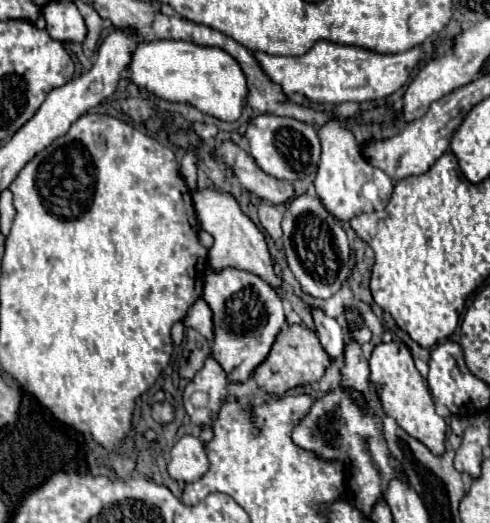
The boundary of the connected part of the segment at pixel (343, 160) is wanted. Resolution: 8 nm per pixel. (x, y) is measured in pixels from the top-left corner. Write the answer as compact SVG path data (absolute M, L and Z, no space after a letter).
M330 121L318 129L318 137L322 141L322 157L314 185L326 211L340 221L350 221L364 211L382 211L392 195L394 183L384 171L366 163L354 135L340 121Z

